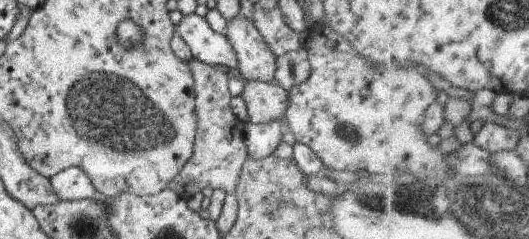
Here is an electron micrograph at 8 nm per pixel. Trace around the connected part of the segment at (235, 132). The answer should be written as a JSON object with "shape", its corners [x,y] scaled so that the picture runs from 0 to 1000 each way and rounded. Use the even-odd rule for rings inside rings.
{"shape":[[[365,243],[353,255],[353,276],[365,318],[372,544],[365,582],[361,661],[314,787],[327,795],[350,837],[391,778],[401,795],[440,808],[452,753],[452,711],[469,644],[461,598],[459,515],[440,481],[433,448],[429,314]]]}

